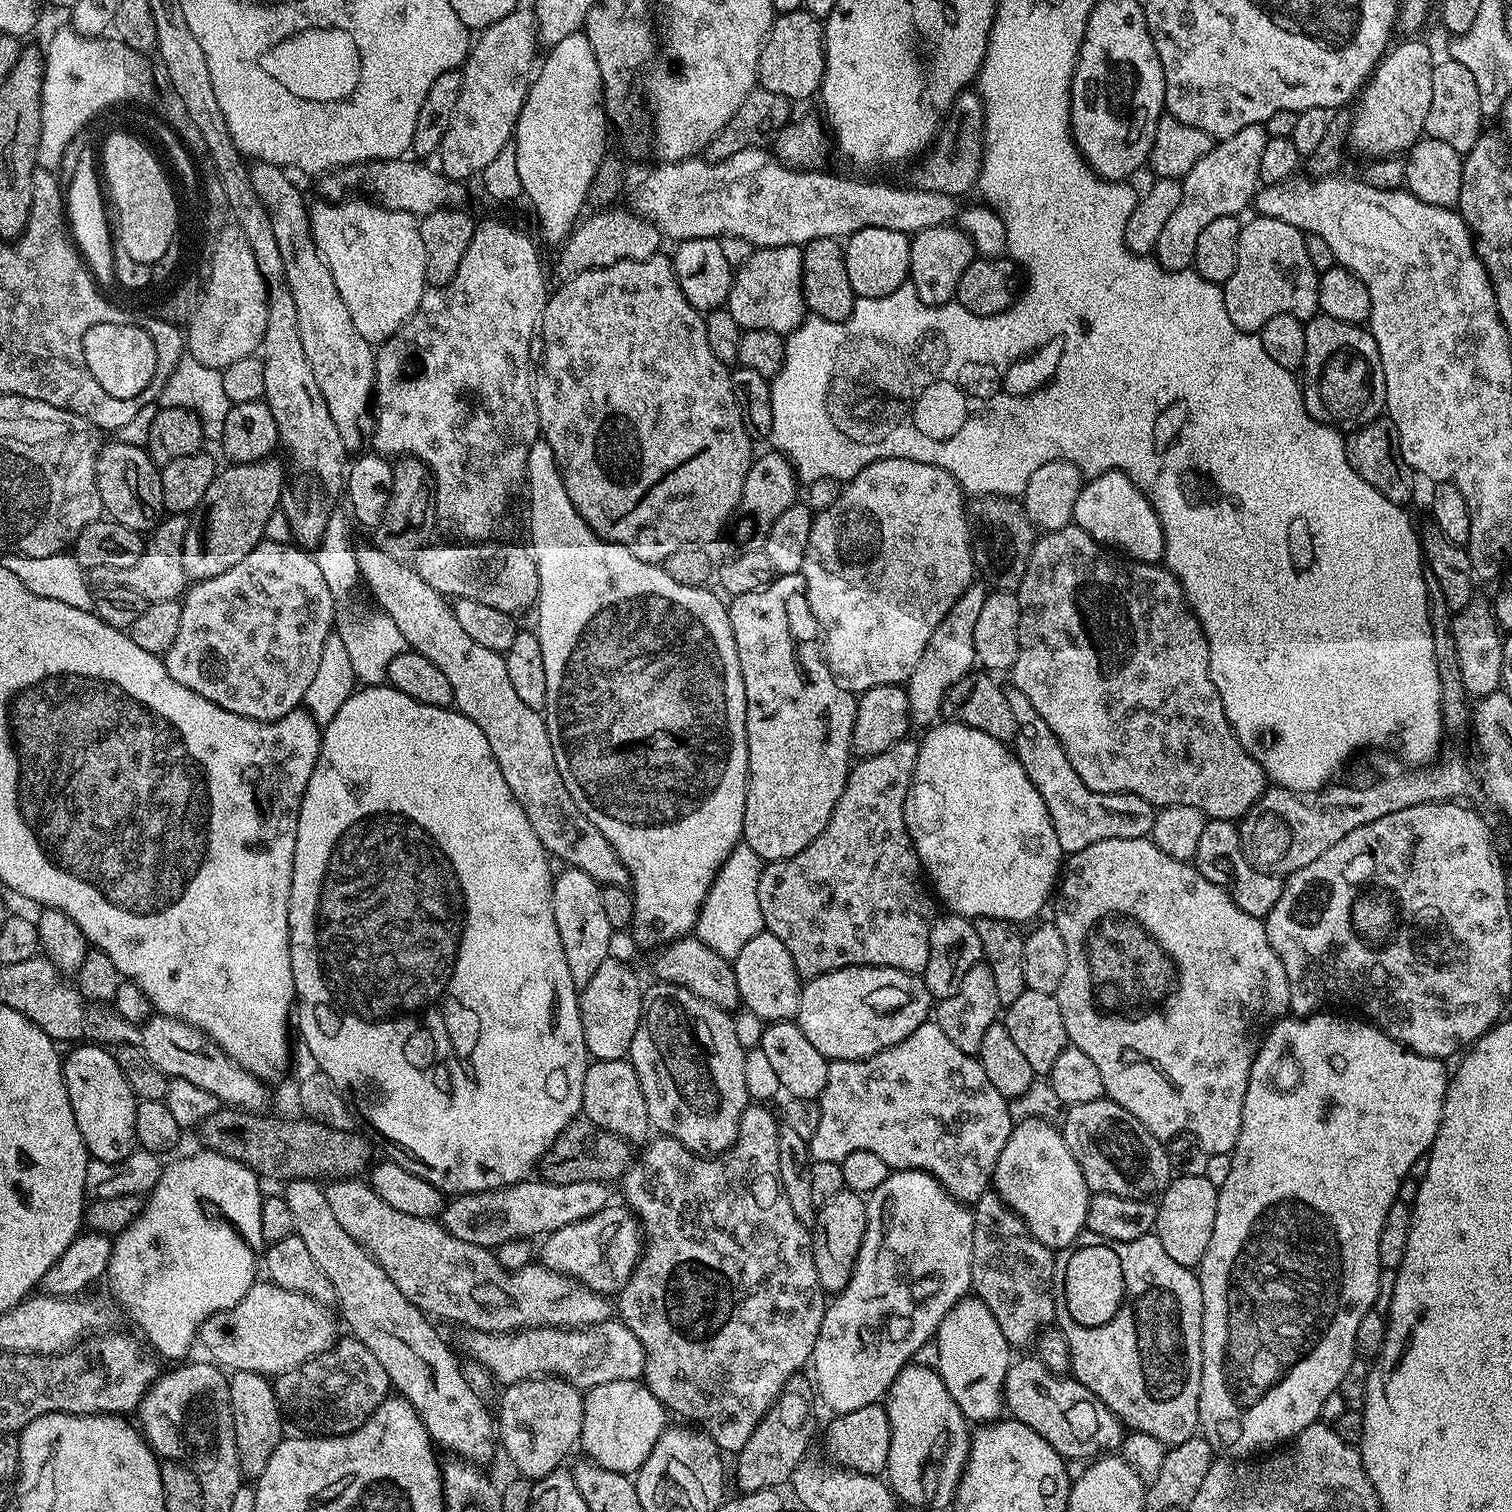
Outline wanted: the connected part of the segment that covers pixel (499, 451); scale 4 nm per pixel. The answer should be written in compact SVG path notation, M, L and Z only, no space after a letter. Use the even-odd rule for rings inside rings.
M480 220L476 225L470 246L466 246L466 254L462 254L462 262L458 266L458 274L454 274L454 278L448 284L441 284L439 286L432 286L425 291L424 296L418 302L418 306L414 310L414 314L407 322L404 323L390 337L385 340L383 344L379 345L376 352L376 378L374 381L374 420L376 416L376 425L371 425L370 428L370 444L373 444L377 453L383 454L388 458L415 458L422 461L432 474L432 483L434 485L434 516L440 524L449 532L449 537L455 538L460 542L488 542L493 539L492 536L496 532L496 527L500 524L500 519L508 512L508 503L512 500L512 495L516 491L521 491L522 485L525 483L528 475L528 455L530 454L530 446L534 446L536 440L541 439L542 433L540 431L540 419L538 418L538 406L536 405L536 390L534 387L534 356L532 360L532 339L535 341L538 336L538 329L540 327L540 319L544 313L544 307L548 305L548 297L550 295L550 287L544 281L544 268L540 265L540 252L536 249L536 244L523 232L520 228L515 228L512 224L507 224L504 220Z

